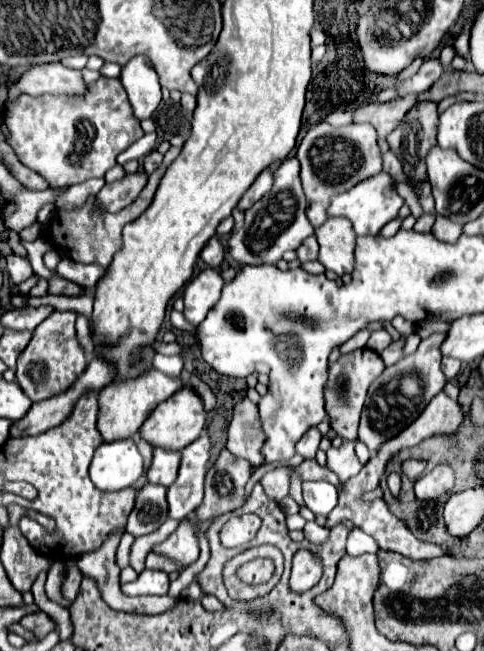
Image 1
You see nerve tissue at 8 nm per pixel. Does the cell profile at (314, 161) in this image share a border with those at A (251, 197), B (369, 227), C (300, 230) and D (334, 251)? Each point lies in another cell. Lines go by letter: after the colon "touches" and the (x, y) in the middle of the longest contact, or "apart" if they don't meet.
A: apart
B: touches (348, 190)
C: touches (304, 194)
D: touches (322, 224)

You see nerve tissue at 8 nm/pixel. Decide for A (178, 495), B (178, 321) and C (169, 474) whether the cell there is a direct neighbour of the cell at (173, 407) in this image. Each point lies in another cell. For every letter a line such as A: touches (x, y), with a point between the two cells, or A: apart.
A: touches (193, 441)
B: apart
C: touches (167, 448)

